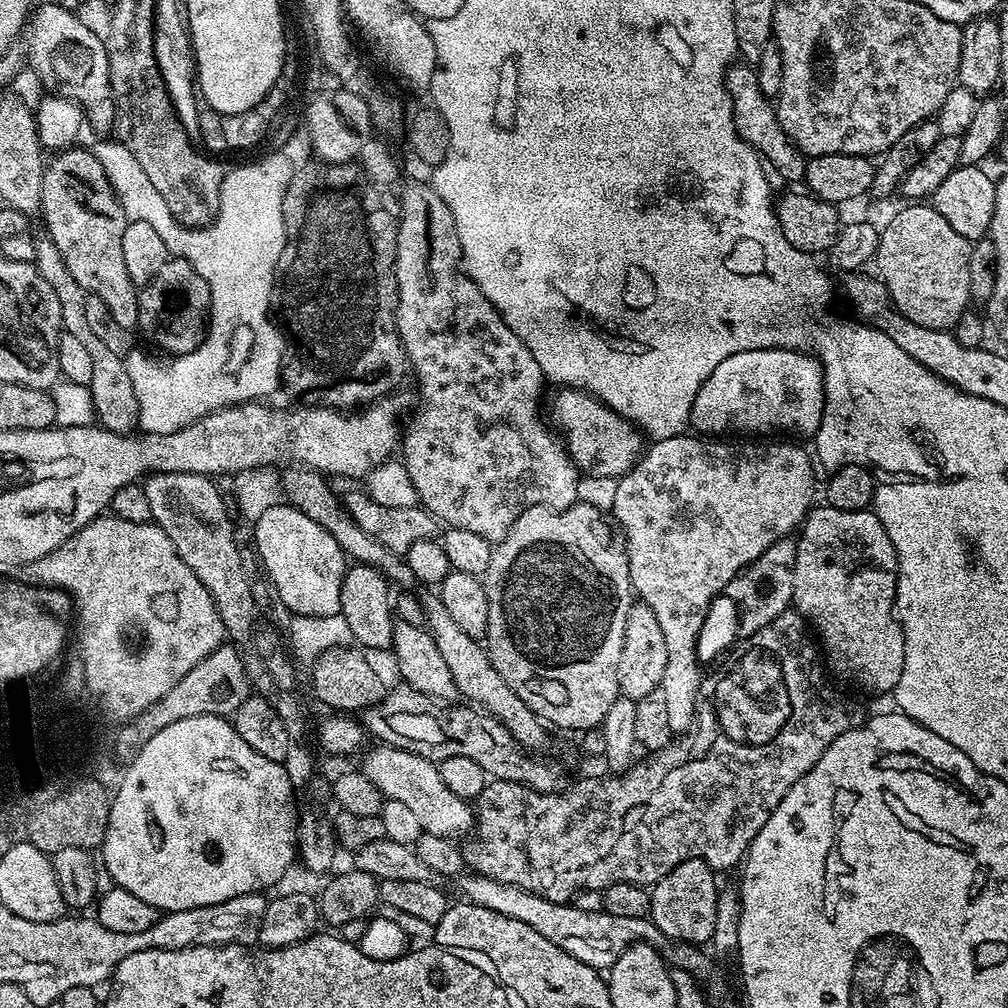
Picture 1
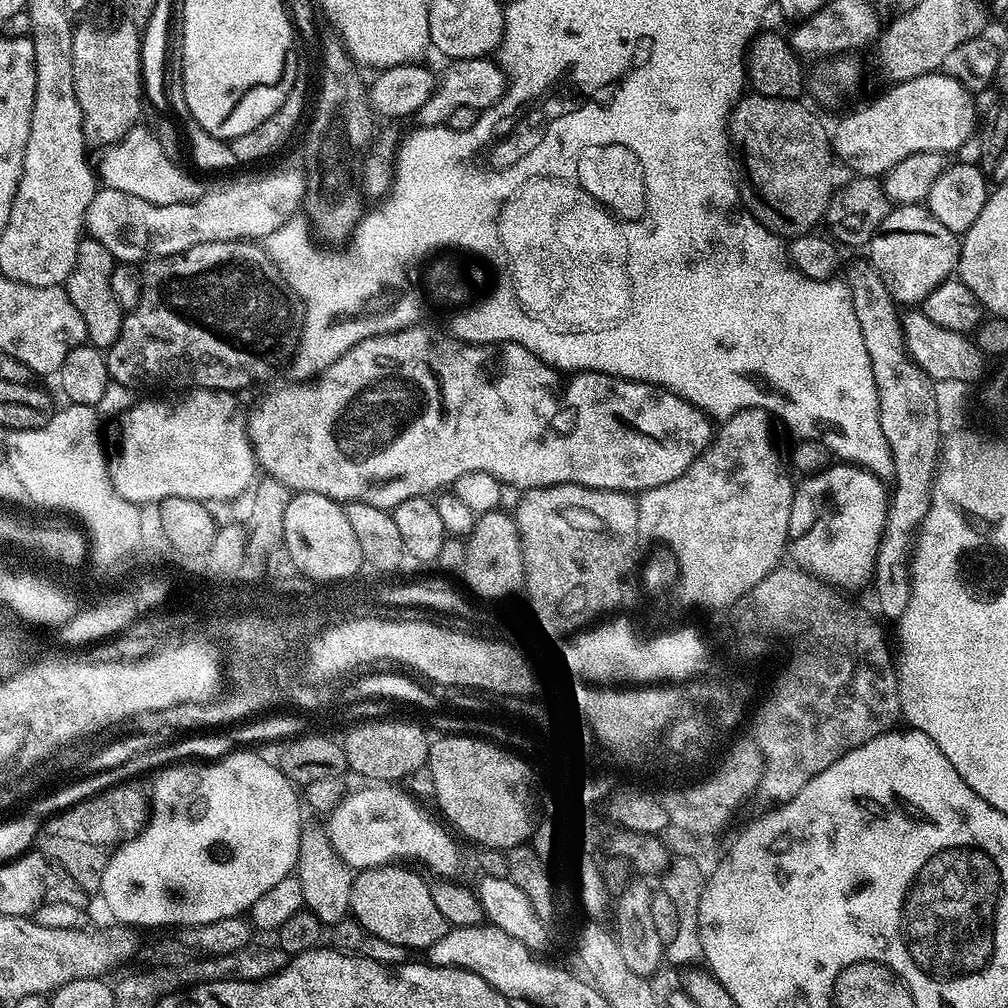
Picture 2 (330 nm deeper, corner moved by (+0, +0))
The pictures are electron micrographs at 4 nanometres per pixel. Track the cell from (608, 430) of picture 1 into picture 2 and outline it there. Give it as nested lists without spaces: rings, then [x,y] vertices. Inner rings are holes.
[[[413,326],[385,336],[366,338],[358,342],[358,346],[346,350],[346,354],[342,354],[342,358],[335,360],[318,378],[289,383],[289,388],[280,388],[277,392],[262,397],[260,405],[246,416],[248,439],[252,441],[252,453],[256,455],[257,465],[267,475],[284,483],[293,493],[317,492],[331,500],[357,500],[391,510],[406,502],[406,498],[431,497],[455,485],[456,480],[462,478],[462,474],[474,474],[474,470],[482,470],[498,478],[501,485],[513,484],[517,490],[549,488],[555,484],[577,484],[598,490],[639,494],[654,486],[666,486],[666,482],[674,482],[674,478],[681,476],[707,450],[714,439],[714,424],[710,417],[702,409],[696,408],[665,388],[656,388],[652,384],[643,384],[637,380],[624,380],[620,376],[607,376],[601,372],[578,372],[569,375],[568,381],[564,381],[565,377],[557,369],[530,354],[526,346],[465,344],[448,334],[444,334],[444,337],[432,336],[428,328],[431,327]]]

